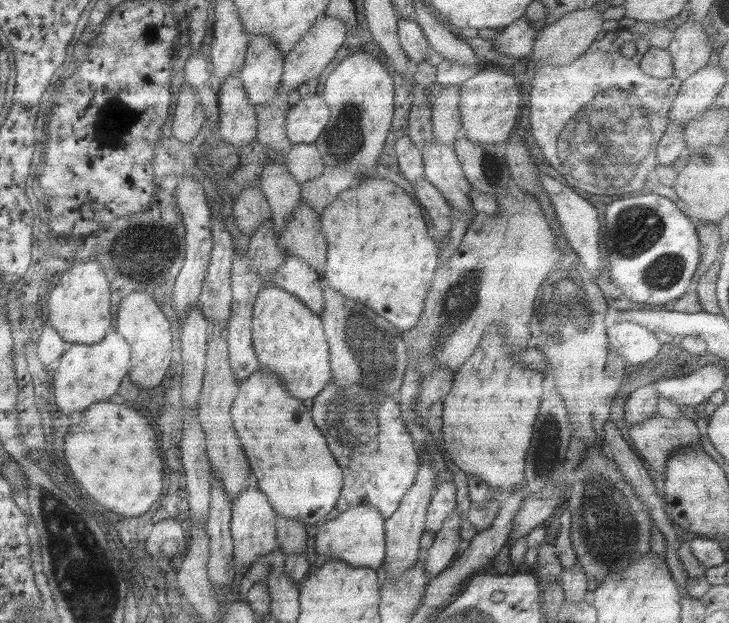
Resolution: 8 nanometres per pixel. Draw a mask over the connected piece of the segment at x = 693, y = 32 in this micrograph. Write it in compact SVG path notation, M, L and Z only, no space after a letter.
M687 19L672 29L672 39L666 49L672 58L672 76L681 82L707 63L711 48L702 22Z

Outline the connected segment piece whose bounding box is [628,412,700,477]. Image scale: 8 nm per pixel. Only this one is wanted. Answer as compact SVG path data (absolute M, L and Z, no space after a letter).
M683 412L683 416L677 419L668 419L661 417L659 414L651 415L651 417L631 426L628 426L629 438L631 438L631 446L638 454L639 458L645 460L647 466L654 470L656 474L663 477L665 470L665 462L669 458L669 454L681 446L700 447L699 432L693 424L693 420L689 420L691 414Z

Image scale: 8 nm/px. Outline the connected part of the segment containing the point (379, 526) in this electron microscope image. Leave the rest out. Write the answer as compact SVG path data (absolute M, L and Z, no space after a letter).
M357 505L337 514L331 520L324 520L314 528L313 546L318 563L325 559L339 559L345 564L359 568L371 568L374 571L382 565L384 559L384 522L377 509L369 505Z

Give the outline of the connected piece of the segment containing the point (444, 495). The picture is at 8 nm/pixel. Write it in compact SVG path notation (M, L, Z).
M445 479L431 493L427 510L425 510L423 530L435 534L441 527L441 521L445 520L455 506L455 486L449 479Z

